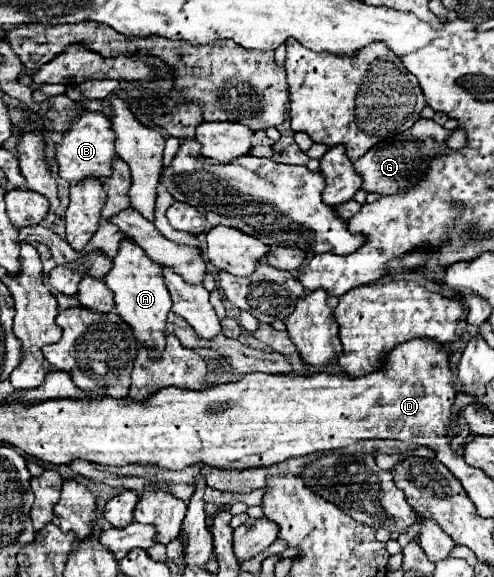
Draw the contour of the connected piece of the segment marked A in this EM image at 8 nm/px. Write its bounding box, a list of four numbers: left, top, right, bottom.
[103,238,171,348]

